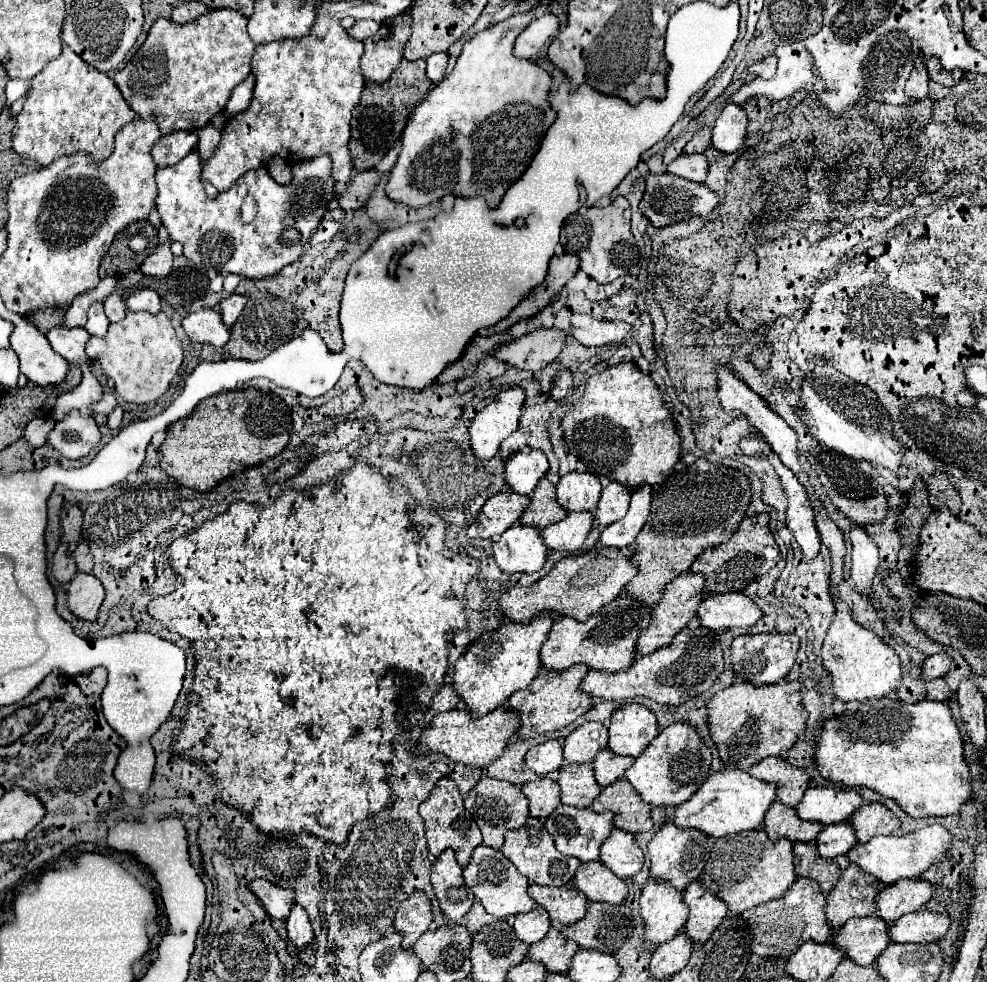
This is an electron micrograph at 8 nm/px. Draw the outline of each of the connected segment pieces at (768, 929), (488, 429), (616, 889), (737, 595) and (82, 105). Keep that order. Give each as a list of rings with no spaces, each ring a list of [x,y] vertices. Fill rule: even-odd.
[[[798,878],[798,882],[782,898],[760,904],[752,910],[760,910],[760,928],[748,928],[754,938],[750,946],[752,956],[770,956],[770,960],[778,960],[778,956],[790,958],[802,942],[826,942],[830,938],[830,926],[826,918],[826,894],[812,878]]]
[[[522,388],[502,390],[470,424],[470,444],[478,458],[486,460],[498,452],[498,446],[516,428],[522,416],[526,392]]]
[[[584,862],[578,866],[574,884],[588,896],[592,902],[622,904],[628,896],[626,880],[618,878],[602,862]]]
[[[726,592],[704,598],[698,616],[702,620],[700,624],[712,630],[736,626],[748,628],[762,618],[762,610],[744,592]]]
[[[64,46],[62,54],[52,60],[40,74],[32,78],[32,92],[24,102],[22,112],[16,118],[16,126],[12,130],[12,148],[20,156],[28,156],[30,160],[48,166],[58,156],[68,156],[74,152],[90,152],[96,160],[104,160],[110,156],[114,148],[114,134],[134,118],[134,110],[126,104],[122,94],[118,92],[114,80],[108,74],[98,72],[84,64],[84,60],[68,46]]]

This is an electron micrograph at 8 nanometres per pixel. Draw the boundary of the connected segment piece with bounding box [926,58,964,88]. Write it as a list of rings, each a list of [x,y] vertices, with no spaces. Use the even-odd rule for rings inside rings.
[[[928,58],[928,60],[926,60],[926,68],[928,68],[930,78],[932,78],[936,84],[944,86],[944,88],[954,88],[954,86],[962,80],[962,74],[964,74],[962,70],[952,70],[952,72],[944,70],[938,58]]]

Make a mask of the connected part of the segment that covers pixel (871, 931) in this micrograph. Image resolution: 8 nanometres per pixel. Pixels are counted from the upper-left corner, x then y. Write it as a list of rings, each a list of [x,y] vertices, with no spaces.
[[[878,916],[848,920],[834,936],[834,942],[844,948],[846,956],[860,966],[870,966],[890,946],[890,922]]]

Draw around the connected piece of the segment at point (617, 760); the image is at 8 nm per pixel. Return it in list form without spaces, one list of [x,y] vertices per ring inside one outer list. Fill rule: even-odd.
[[[606,748],[606,750],[598,752],[598,756],[592,764],[594,772],[596,772],[596,782],[600,786],[610,786],[612,782],[620,780],[632,764],[634,764],[634,758],[618,756],[618,754],[610,752],[610,748]]]

